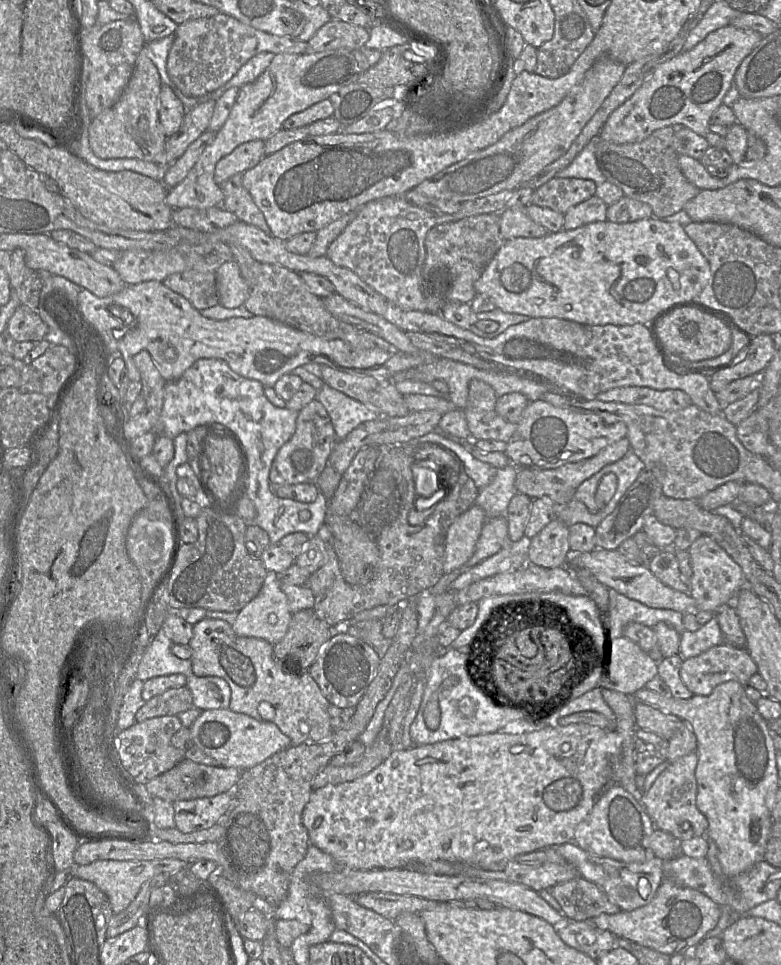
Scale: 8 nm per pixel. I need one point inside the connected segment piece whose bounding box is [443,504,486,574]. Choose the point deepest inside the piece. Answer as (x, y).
(462, 535)

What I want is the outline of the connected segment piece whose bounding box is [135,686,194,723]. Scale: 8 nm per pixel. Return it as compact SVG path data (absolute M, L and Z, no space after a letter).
M187 686L168 689L146 701L137 711L135 720L140 723L154 717L177 716L192 707L193 697Z

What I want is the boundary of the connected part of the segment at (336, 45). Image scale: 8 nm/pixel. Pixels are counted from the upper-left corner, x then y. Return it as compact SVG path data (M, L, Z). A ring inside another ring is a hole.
M330 20L310 38L305 53L357 49L365 46L369 36L369 29L341 20Z

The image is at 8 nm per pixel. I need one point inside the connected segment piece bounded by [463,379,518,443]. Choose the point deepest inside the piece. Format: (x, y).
(484, 423)

